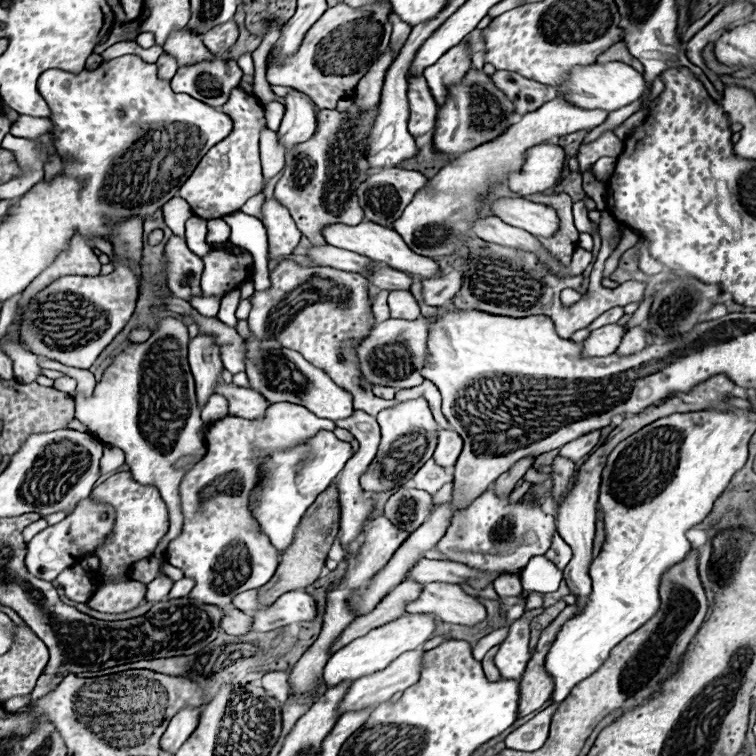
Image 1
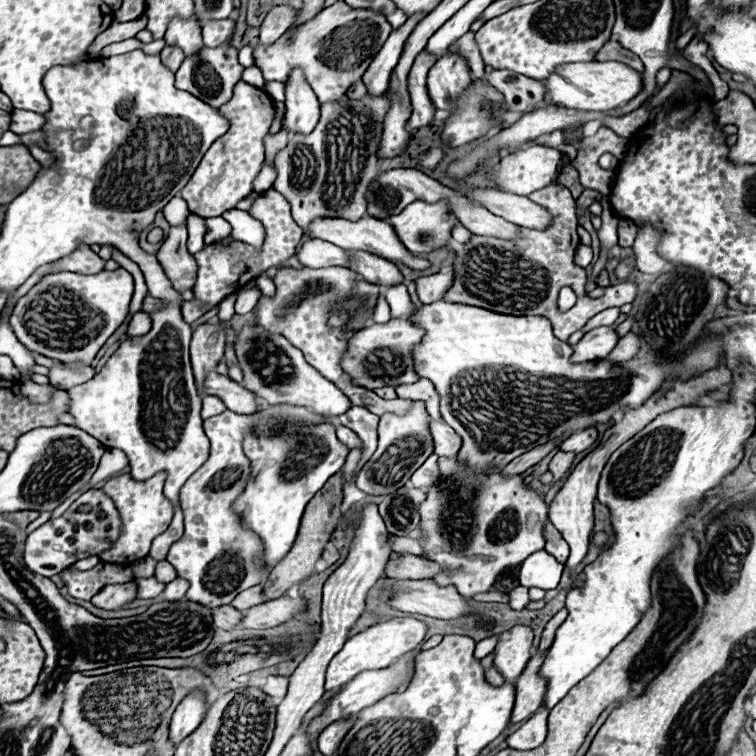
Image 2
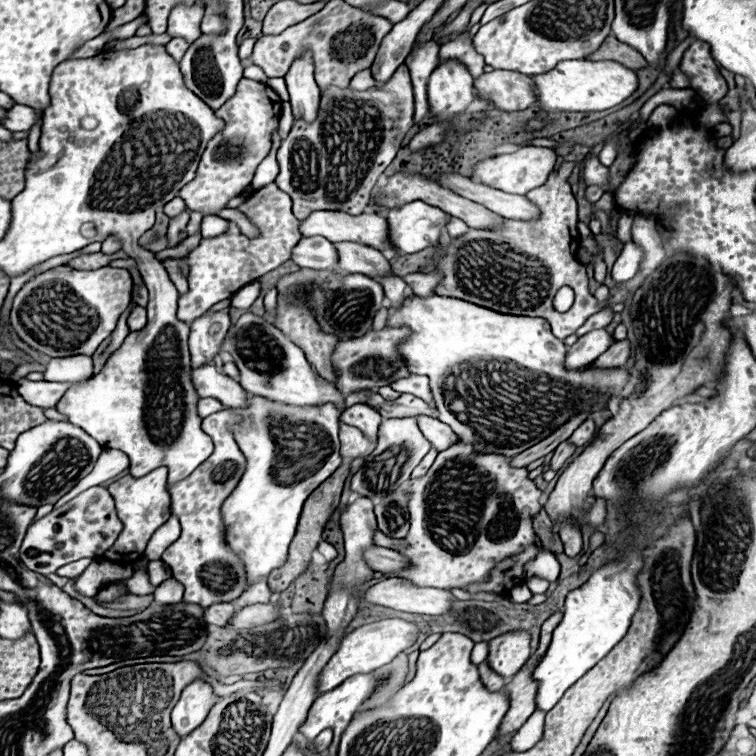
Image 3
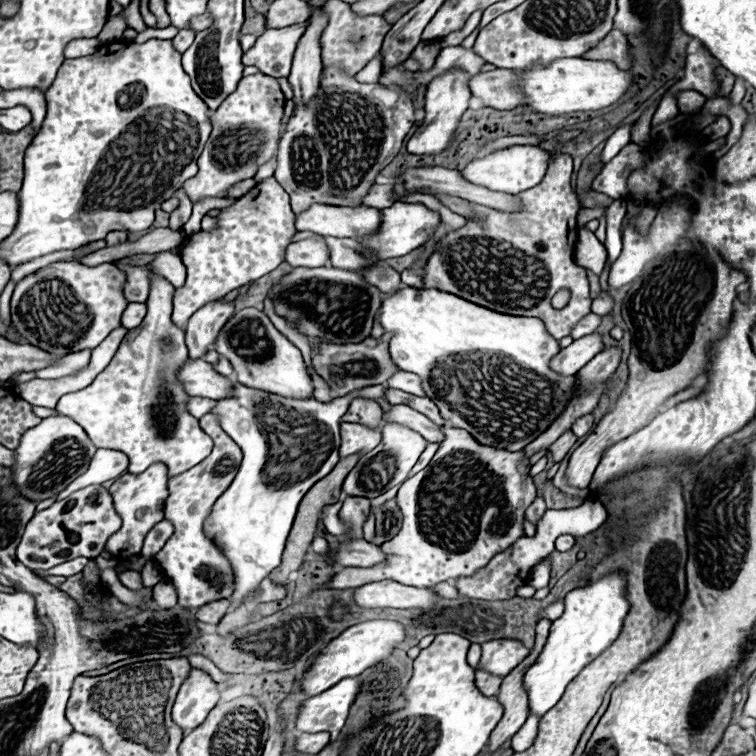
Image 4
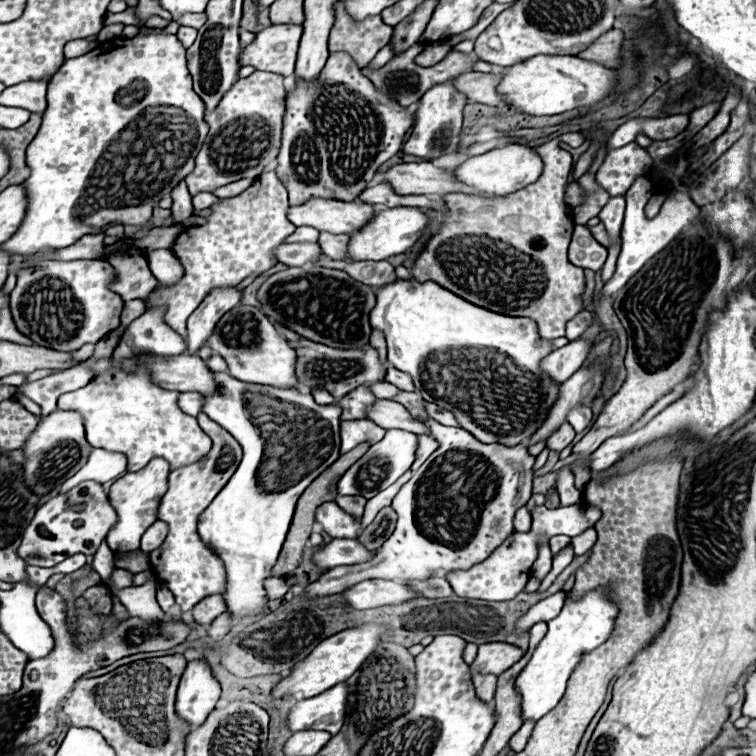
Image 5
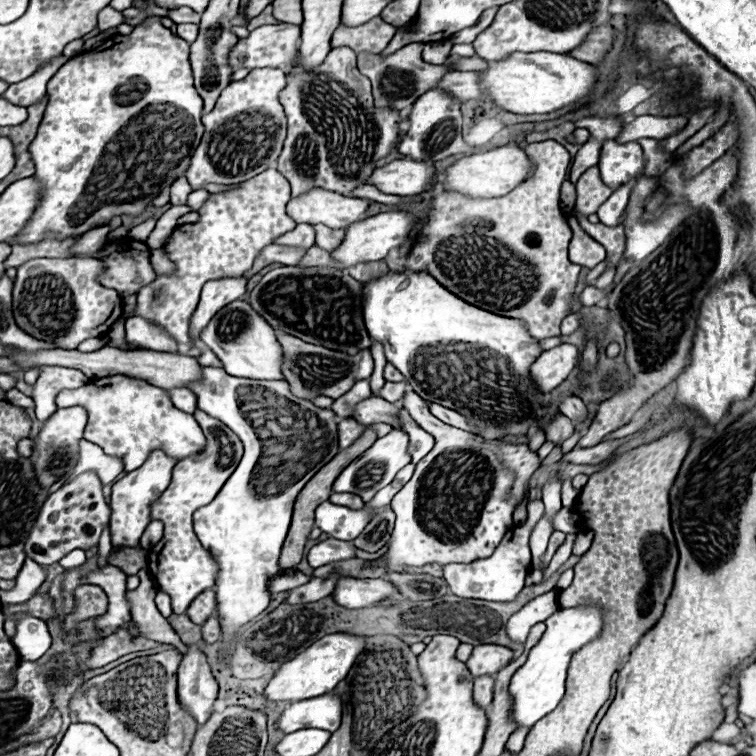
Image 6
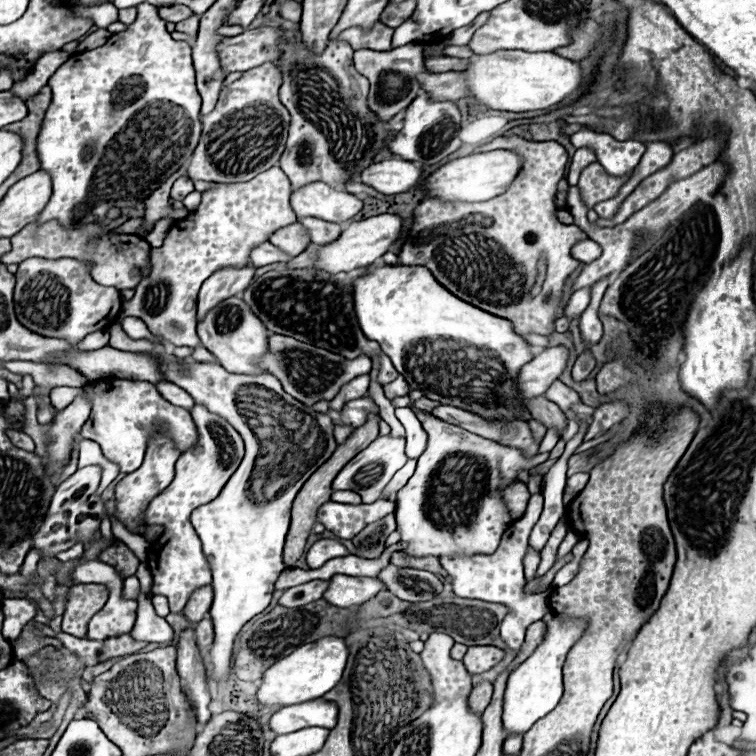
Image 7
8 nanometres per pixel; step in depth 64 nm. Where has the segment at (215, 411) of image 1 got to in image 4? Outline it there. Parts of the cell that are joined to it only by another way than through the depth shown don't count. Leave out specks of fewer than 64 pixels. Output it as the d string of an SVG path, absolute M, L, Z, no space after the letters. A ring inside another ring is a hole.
M192 396L190 402L188 402L188 410L196 418L202 418L204 414L210 414L214 406L216 406L216 400L204 400L204 398L198 398L198 396L196 398Z

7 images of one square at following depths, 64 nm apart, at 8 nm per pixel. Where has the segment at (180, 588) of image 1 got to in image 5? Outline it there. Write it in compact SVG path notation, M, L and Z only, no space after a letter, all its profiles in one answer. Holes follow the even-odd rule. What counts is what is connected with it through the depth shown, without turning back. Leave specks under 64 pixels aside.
M158 586L158 588L156 588L156 600L158 600L158 604L160 604L160 608L162 608L164 612L168 612L168 610L172 608L172 604L174 604L172 592L170 592L168 588L164 588L164 586Z

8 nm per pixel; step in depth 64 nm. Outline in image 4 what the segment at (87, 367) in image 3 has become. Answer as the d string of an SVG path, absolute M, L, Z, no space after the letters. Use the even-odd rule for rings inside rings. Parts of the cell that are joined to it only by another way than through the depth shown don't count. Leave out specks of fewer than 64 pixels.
M74 352L64 358L58 358L52 366L36 371L36 377L54 380L54 378L64 378L64 376L74 376L76 372L86 368L88 362L90 362L90 352Z

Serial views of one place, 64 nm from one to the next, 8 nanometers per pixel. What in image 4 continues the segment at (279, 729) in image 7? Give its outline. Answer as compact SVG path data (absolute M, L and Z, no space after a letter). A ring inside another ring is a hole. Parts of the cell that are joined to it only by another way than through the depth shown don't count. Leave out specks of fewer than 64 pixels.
M348 678L332 686L328 692L308 698L300 708L296 730L308 734L330 732L332 742L336 742L346 724L350 706L354 704L360 692L362 692L362 680Z

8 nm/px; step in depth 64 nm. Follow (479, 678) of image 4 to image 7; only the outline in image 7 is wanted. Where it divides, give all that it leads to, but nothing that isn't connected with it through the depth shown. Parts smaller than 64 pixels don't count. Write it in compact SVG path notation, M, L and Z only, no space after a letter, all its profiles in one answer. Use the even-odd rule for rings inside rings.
M480 682L478 686L474 686L468 702L474 712L484 712L484 708L490 704L490 698L492 698L492 682Z

